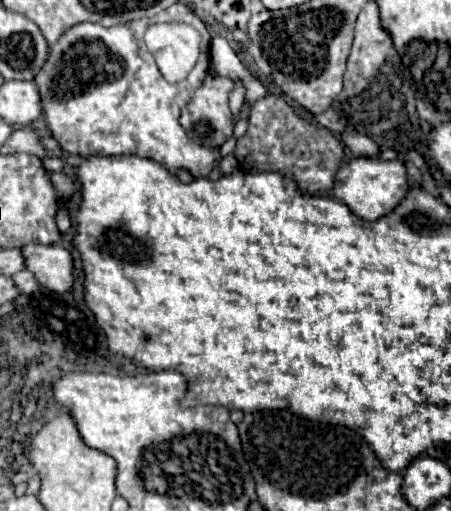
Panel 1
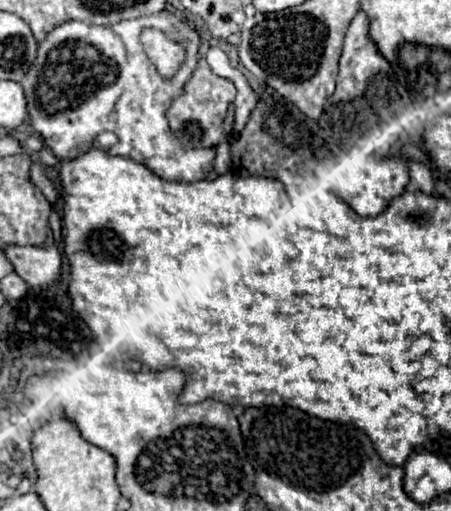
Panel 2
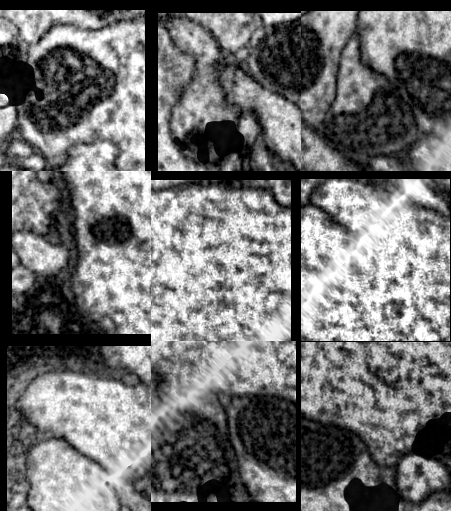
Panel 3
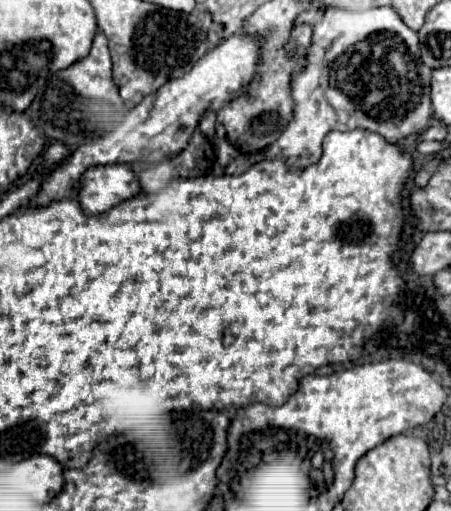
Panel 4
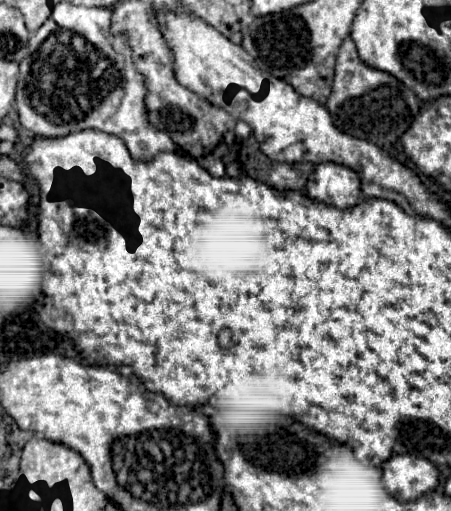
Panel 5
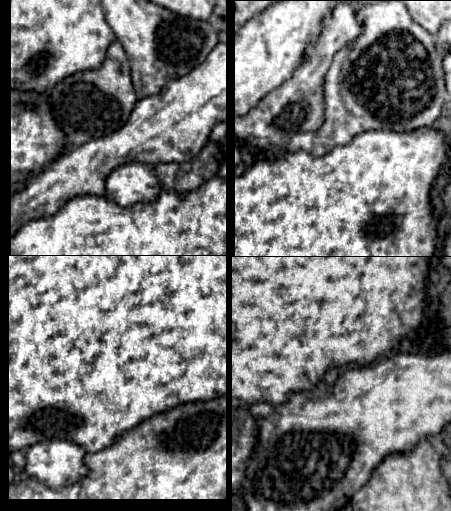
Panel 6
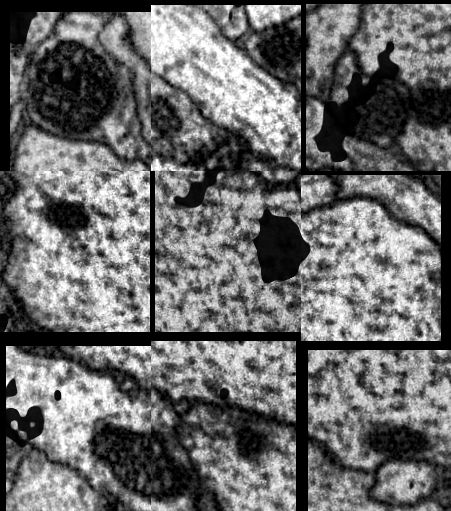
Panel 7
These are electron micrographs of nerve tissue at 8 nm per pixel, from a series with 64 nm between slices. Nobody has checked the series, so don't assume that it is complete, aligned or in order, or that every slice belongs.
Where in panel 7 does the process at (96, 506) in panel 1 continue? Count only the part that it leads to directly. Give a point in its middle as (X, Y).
(52, 506)

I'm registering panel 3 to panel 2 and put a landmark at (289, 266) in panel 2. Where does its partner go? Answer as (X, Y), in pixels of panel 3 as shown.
(270, 283)

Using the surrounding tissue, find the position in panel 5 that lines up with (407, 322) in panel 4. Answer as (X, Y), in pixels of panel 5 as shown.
(43, 322)

